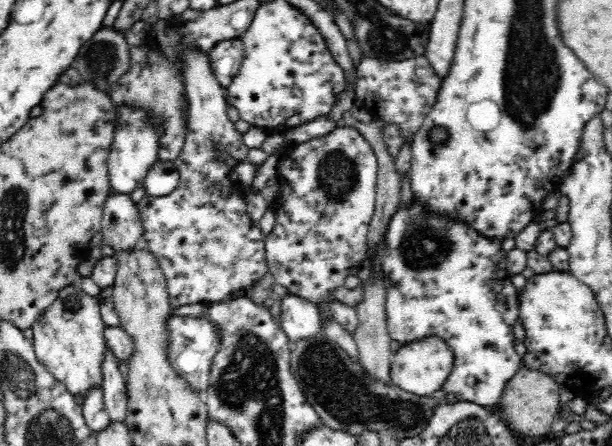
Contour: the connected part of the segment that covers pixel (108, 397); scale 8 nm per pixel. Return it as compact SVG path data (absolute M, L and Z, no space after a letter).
M108 349L103 359L102 393L104 406L110 423L124 423L126 417L127 394L125 394L125 381L121 371L115 364L115 357Z

